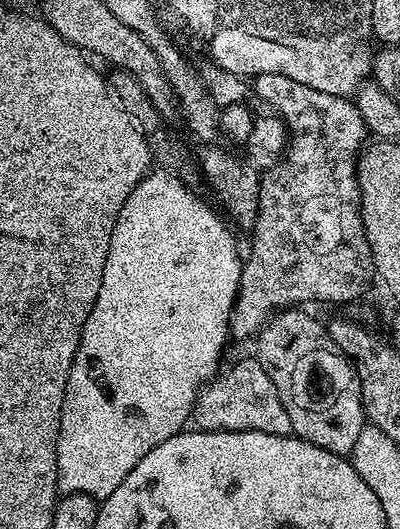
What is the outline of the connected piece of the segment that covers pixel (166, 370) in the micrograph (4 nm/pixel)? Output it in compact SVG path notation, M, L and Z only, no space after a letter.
M156 171L148 172L143 180L137 183L135 190L129 195L129 199L125 199L125 203L121 207L121 211L117 215L117 223L113 227L113 235L109 239L109 247L107 248L107 258L105 259L105 271L101 275L101 291L97 291L97 299L93 303L93 311L89 311L89 319L85 319L85 327L81 331L81 339L79 346L75 352L73 359L73 367L69 371L69 379L65 387L65 399L61 407L61 427L59 428L59 438L57 439L57 483L59 484L58 492L66 495L68 493L84 493L96 499L102 499L113 495L113 491L117 491L117 487L121 487L121 483L125 479L125 475L129 475L129 471L133 471L133 467L137 467L137 463L141 463L141 459L145 459L145 455L149 455L149 451L153 451L153 447L157 447L157 443L165 443L165 439L169 439L173 435L177 435L184 428L183 425L192 416L195 400L199 398L199 390L212 380L220 372L219 360L223 357L223 348L229 342L229 326L231 324L231 308L235 305L235 296L239 294L239 280L241 279L241 271L243 270L243 261L241 253L239 257L239 249L235 246L235 237L229 230L223 226L224 218L218 212L214 213L197 194L188 186L184 185L179 180L178 176L171 171L159 171L163 173L155 173Z

